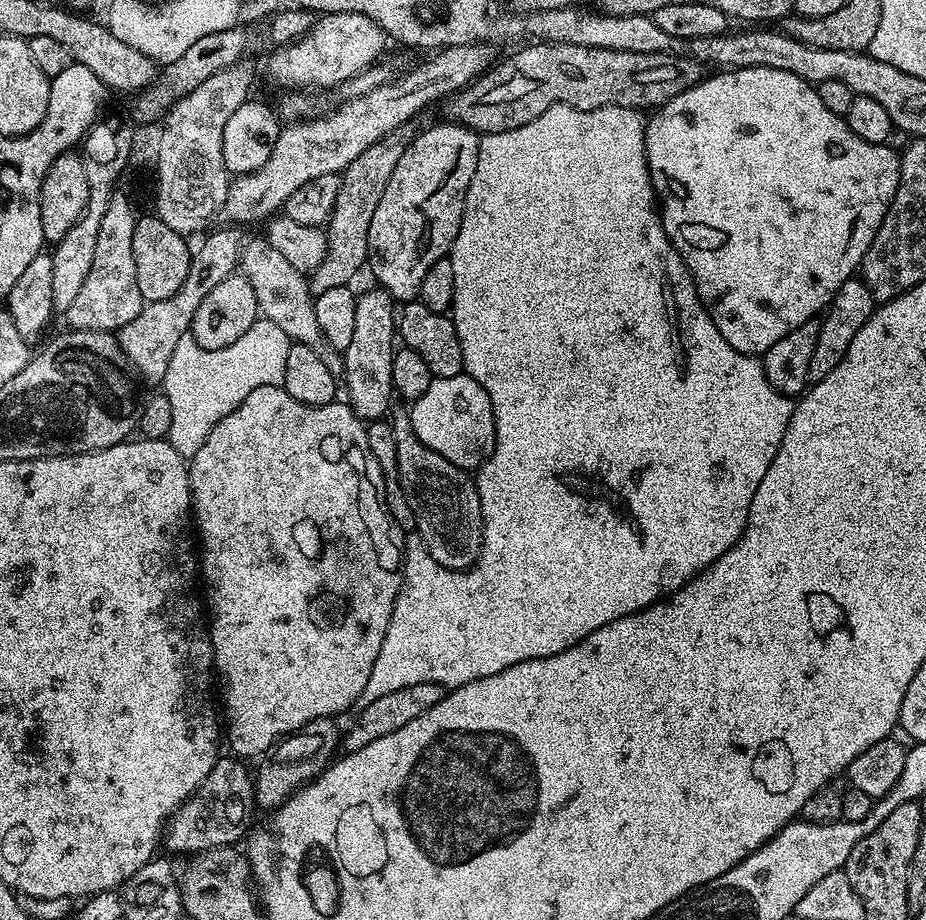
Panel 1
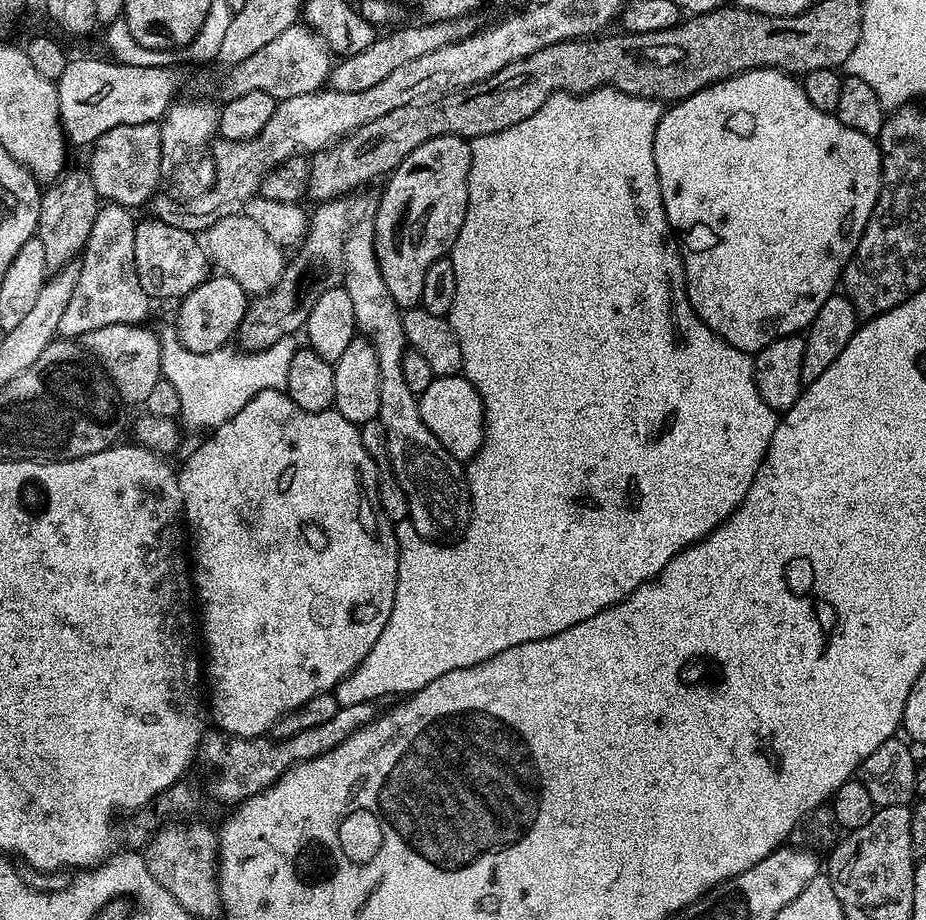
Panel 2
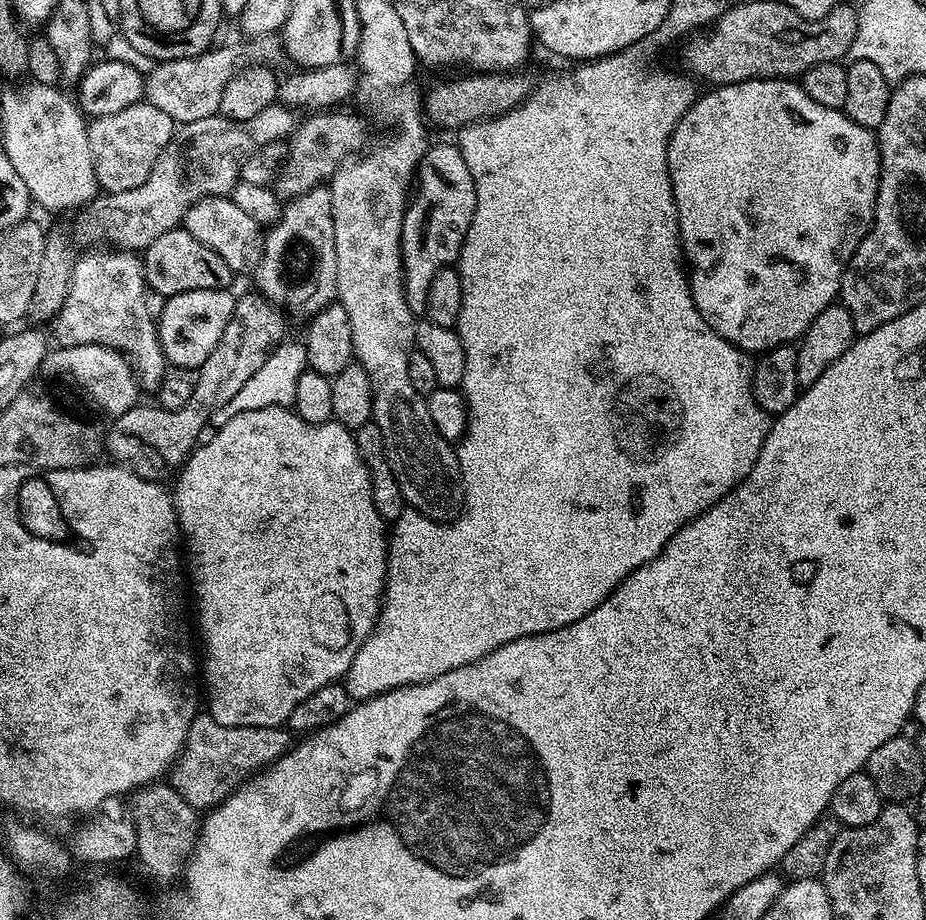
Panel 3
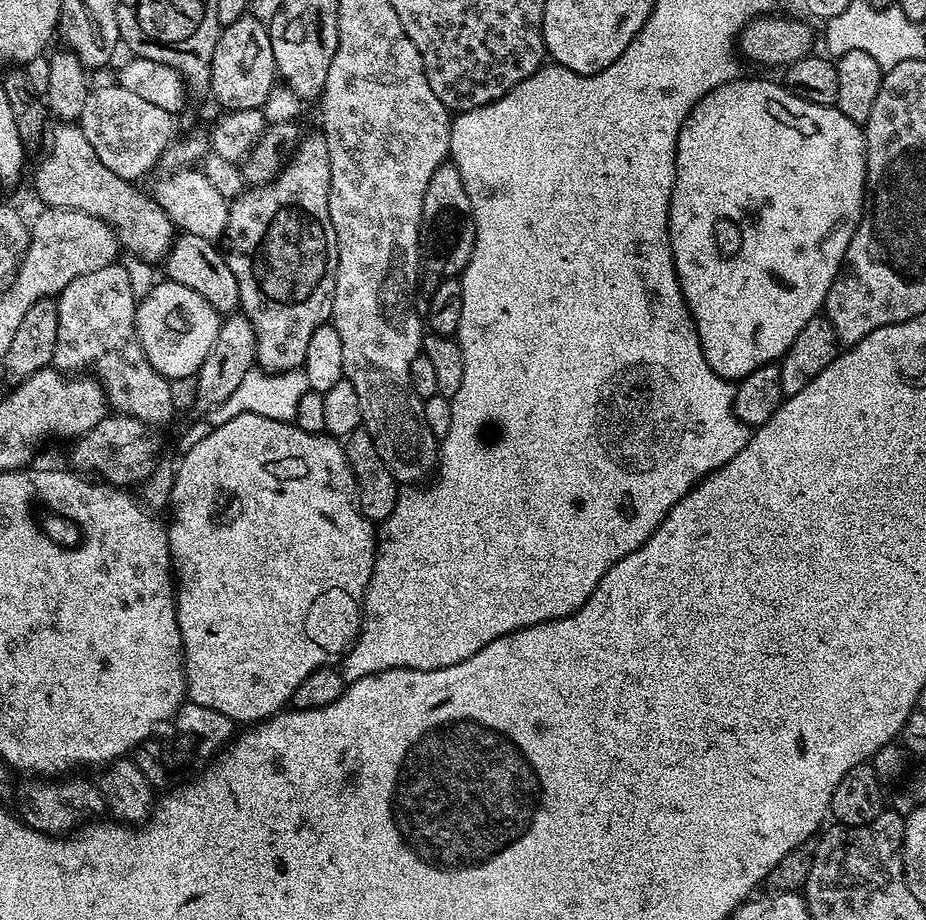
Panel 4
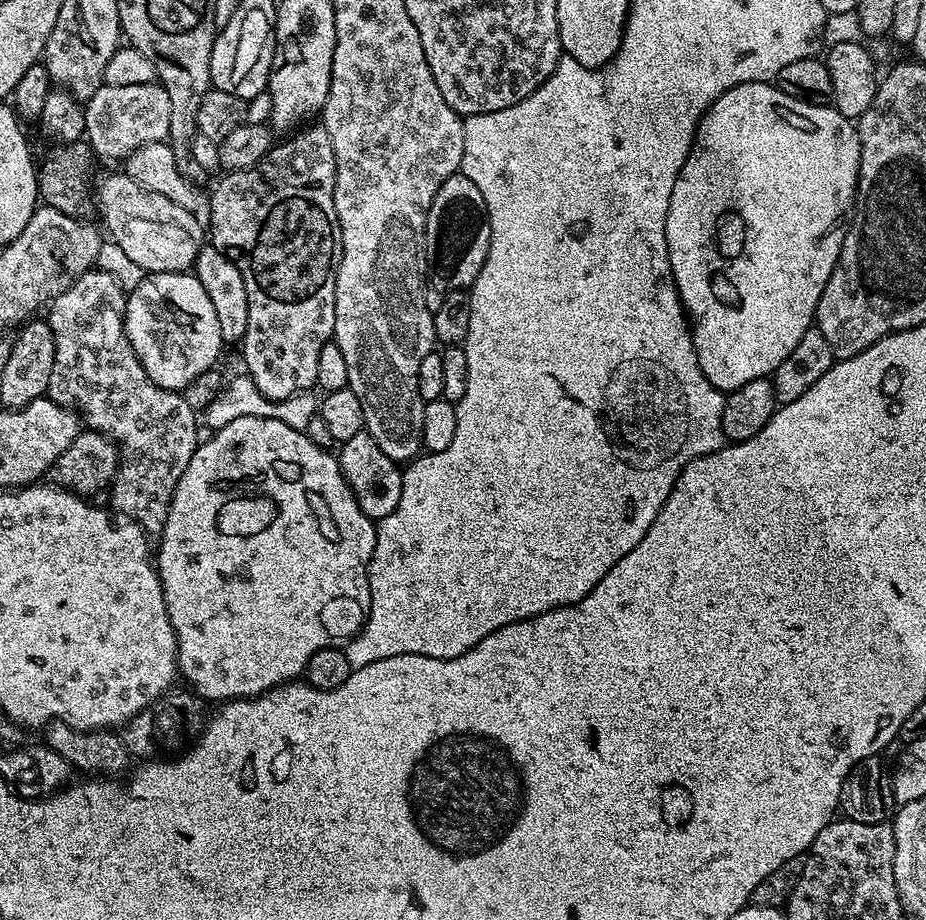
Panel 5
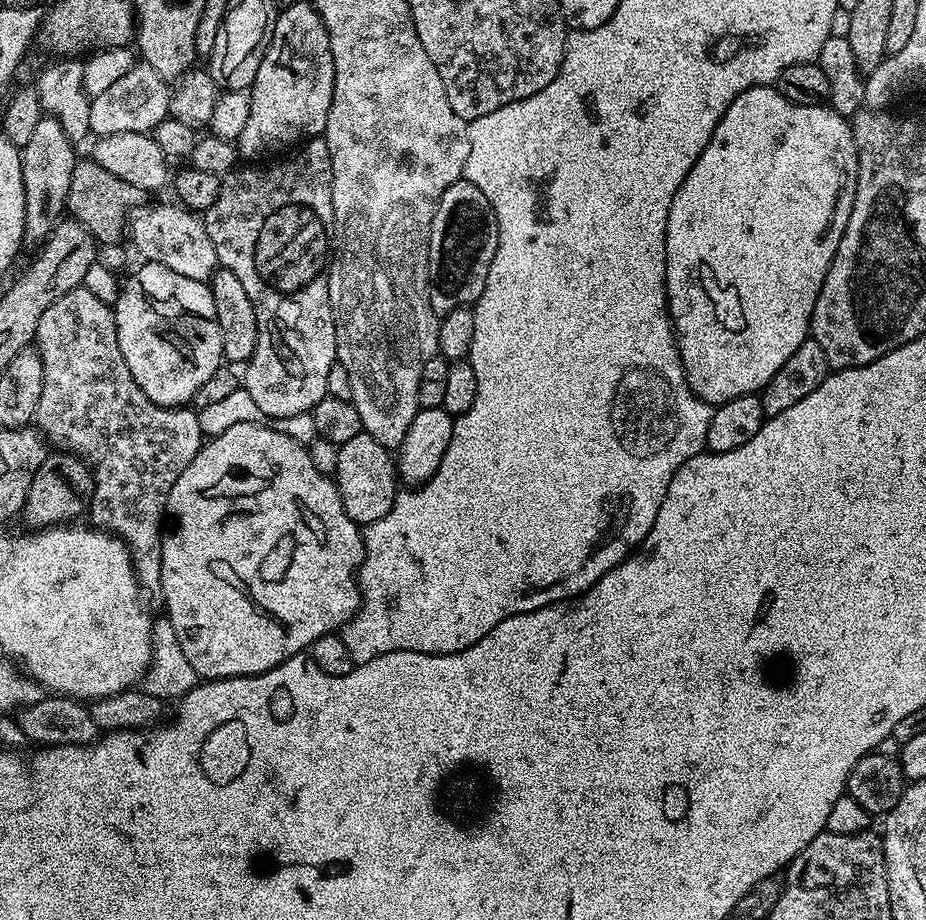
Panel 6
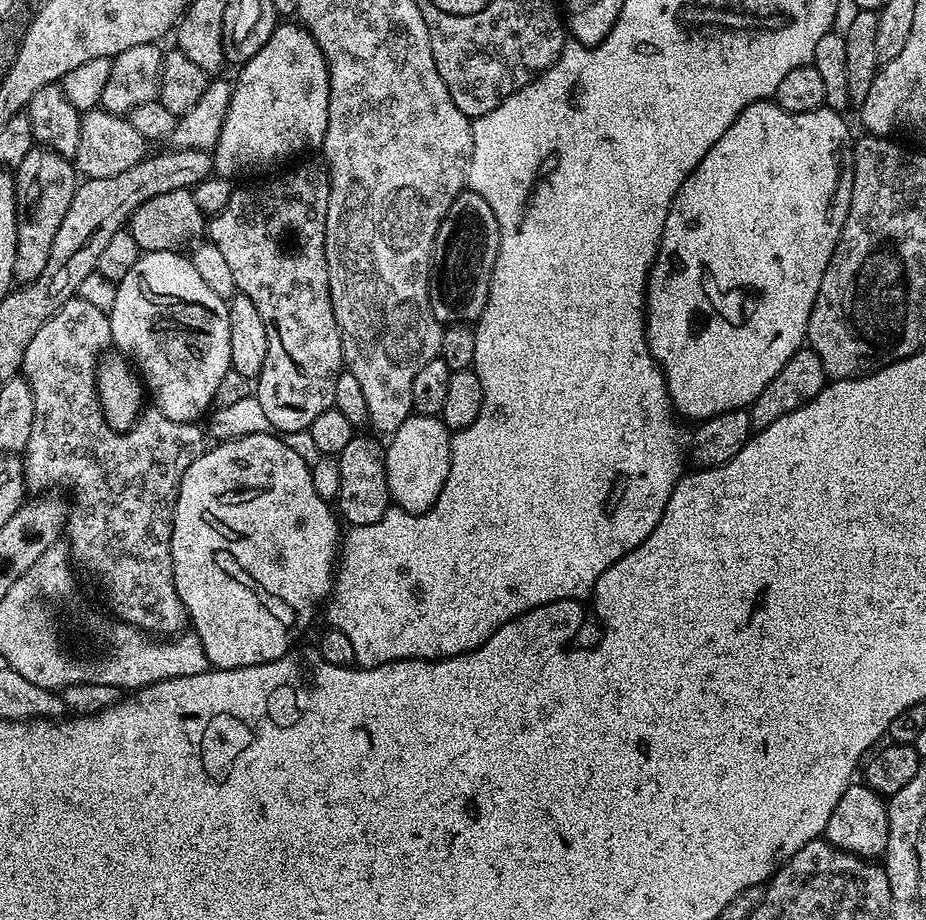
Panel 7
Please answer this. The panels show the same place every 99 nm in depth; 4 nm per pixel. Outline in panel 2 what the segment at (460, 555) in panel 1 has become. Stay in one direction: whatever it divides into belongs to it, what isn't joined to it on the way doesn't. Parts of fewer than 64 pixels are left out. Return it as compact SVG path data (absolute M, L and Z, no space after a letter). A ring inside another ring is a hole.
M357 219L344 243L344 278L342 286L346 294L350 294L350 303L354 305L354 318L359 335L369 340L378 354L380 370L380 414L378 419L386 426L386 442L388 443L388 462L390 471L402 486L408 503L410 523L422 538L437 542L452 542L464 535L468 529L468 519L472 516L472 495L468 489L466 468L459 460L444 449L442 442L430 434L430 430L422 422L420 401L418 397L402 382L402 358L408 348L408 339L402 330L402 308L390 298L390 290L386 290L386 282L382 280L382 270L376 257L376 230L371 223Z

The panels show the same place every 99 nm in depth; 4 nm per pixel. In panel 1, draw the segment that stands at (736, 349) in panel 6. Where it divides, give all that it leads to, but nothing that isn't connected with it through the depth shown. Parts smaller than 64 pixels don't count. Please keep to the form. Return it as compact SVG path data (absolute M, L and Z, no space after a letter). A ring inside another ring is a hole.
M733 68L715 74L717 76L705 75L694 86L682 90L682 94L670 98L670 102L661 104L647 117L644 149L664 232L684 259L704 309L712 315L714 326L718 326L718 334L722 334L722 338L726 338L734 350L759 357L770 350L778 338L786 338L790 330L798 330L798 326L807 320L816 320L827 309L842 282L853 279L898 190L900 158L897 149L892 149L888 144L875 144L858 138L858 134L849 130L847 119L830 114L822 98L818 98L815 87L798 78L798 74L773 68Z

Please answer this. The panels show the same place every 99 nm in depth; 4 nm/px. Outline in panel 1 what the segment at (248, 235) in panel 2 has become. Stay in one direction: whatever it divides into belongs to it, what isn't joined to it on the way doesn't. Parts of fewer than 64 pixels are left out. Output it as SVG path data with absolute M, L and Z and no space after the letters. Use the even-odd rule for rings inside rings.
M267 238L252 240L243 245L240 262L238 265L239 275L250 282L250 287L254 289L254 298L259 315L263 319L274 322L278 330L286 330L289 341L310 346L326 362L330 374L338 378L344 375L344 358L335 348L331 348L318 327L318 314L314 314L314 297L312 291L308 289L308 281L305 273L294 270L290 262L279 252L270 246Z

